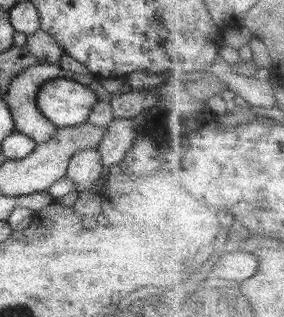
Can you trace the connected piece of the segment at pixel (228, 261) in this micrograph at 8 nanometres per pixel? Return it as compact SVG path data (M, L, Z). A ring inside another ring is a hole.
M242 250L224 256L216 266L216 274L226 280L248 280L256 276L258 270L260 270L260 258Z

